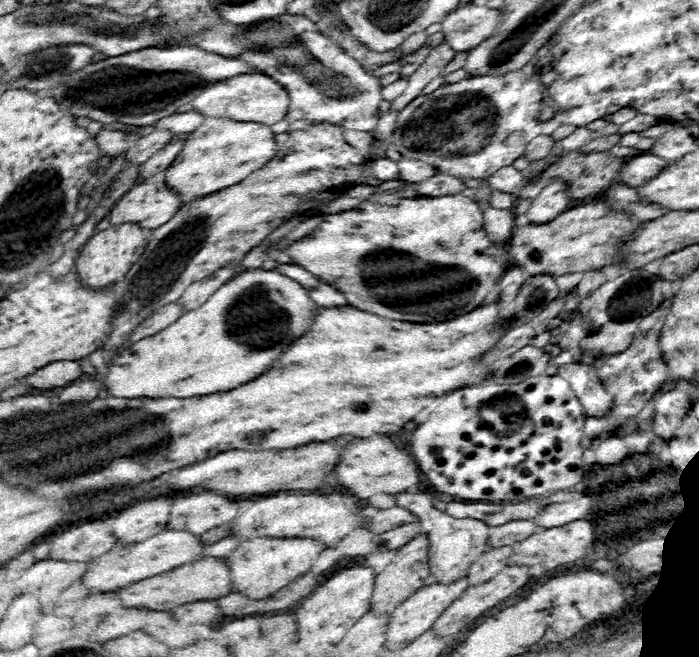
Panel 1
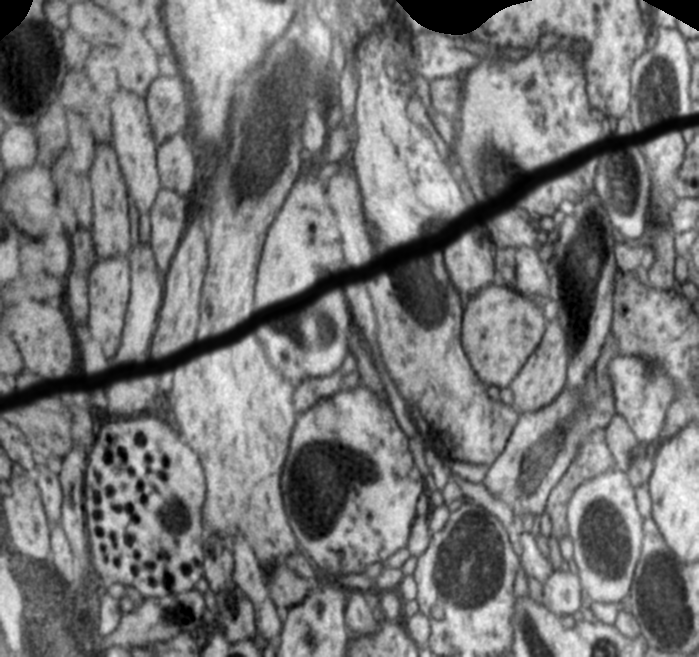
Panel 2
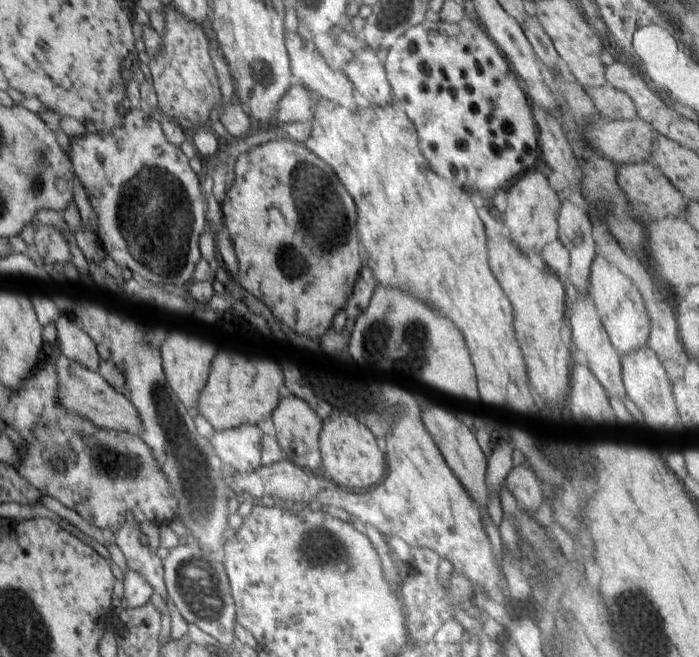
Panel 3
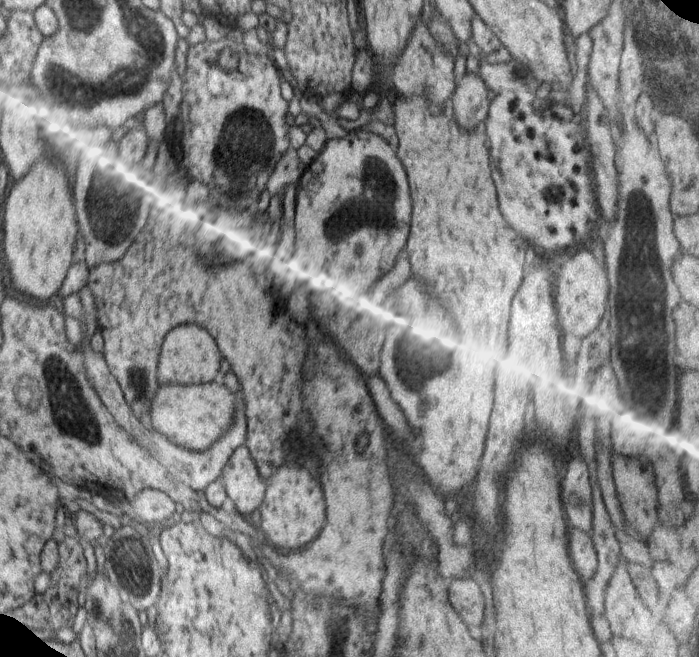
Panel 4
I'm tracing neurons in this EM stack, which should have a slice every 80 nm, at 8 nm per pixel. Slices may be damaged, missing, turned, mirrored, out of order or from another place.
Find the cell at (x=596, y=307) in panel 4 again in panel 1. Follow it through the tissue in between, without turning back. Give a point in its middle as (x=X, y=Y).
(x=379, y=466)

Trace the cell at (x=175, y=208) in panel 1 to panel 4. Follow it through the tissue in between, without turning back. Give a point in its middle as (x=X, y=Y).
(x=240, y=479)

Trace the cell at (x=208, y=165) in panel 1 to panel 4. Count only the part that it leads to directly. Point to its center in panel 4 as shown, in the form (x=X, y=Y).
(x=194, y=419)

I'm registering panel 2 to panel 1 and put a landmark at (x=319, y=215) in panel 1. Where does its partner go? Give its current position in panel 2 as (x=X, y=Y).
(x=407, y=425)

